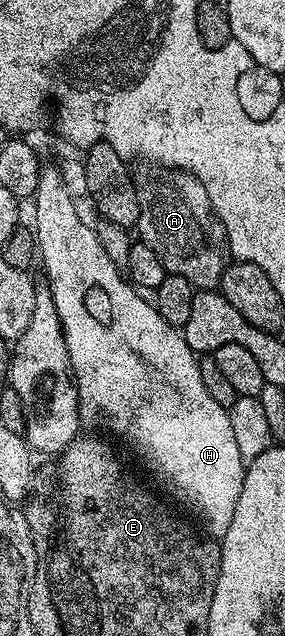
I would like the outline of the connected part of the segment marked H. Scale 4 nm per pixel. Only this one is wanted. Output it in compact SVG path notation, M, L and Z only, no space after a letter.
M42 165L39 188L32 196L31 205L37 217L35 237L39 266L45 269L45 278L49 281L47 289L55 300L67 356L71 356L80 421L82 418L89 426L102 426L134 442L141 449L146 464L165 485L166 492L190 506L214 534L210 534L214 539L224 538L227 528L231 528L231 516L235 516L235 504L239 504L239 492L243 492L247 464L239 456L239 444L235 444L235 428L231 428L228 409L215 404L203 385L198 355L187 344L184 333L167 324L167 320L159 316L156 305L150 299L148 302L145 299L148 297L127 280L118 263L107 256L103 244L99 244L96 229L81 222L78 203L71 192L67 192L56 165Z

